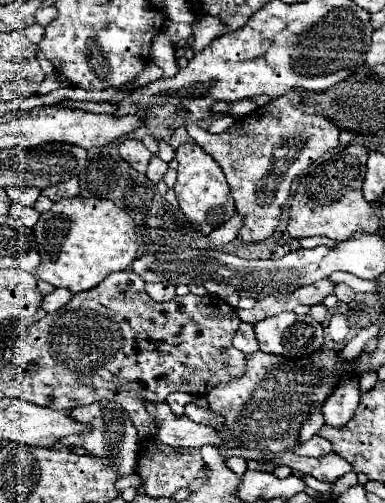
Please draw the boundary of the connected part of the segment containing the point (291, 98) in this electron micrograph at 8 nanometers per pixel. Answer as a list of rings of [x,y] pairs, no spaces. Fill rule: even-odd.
[[[304,88],[288,90],[288,94],[256,108],[244,118],[238,118],[222,134],[212,134],[194,122],[186,122],[188,134],[222,166],[228,178],[236,208],[246,218],[238,232],[242,242],[266,240],[272,236],[280,220],[280,210],[290,196],[292,180],[324,152],[340,144],[338,136],[342,130],[332,122],[332,118],[304,112],[304,100],[308,94],[312,92]]]

